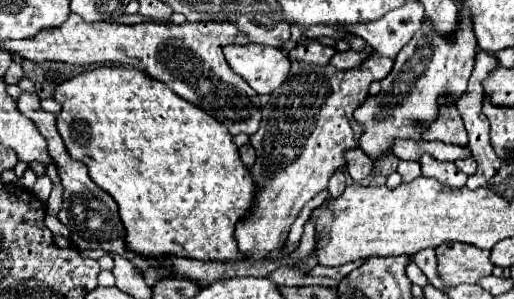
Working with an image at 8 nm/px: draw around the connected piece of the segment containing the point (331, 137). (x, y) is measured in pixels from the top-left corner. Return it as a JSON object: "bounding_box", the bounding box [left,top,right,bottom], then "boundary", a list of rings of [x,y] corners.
{"bounding_box":[236,52,394,260],"boundary":[[[372,52],[366,62],[352,70],[338,70],[332,64],[316,66],[306,64],[300,60],[292,60],[292,68],[288,74],[286,84],[282,84],[278,90],[270,94],[270,100],[262,108],[262,122],[256,134],[250,136],[250,144],[256,150],[256,164],[252,166],[252,178],[258,184],[258,194],[254,200],[254,208],[246,220],[242,220],[236,226],[236,242],[240,252],[248,256],[248,260],[254,258],[266,258],[272,250],[282,246],[288,238],[290,226],[302,206],[312,200],[320,190],[328,186],[330,176],[344,166],[344,152],[358,148],[358,140],[364,132],[364,126],[360,126],[354,120],[354,110],[368,98],[368,88],[372,82],[382,80],[390,74],[394,66],[392,58],[380,56],[378,52]]]}

